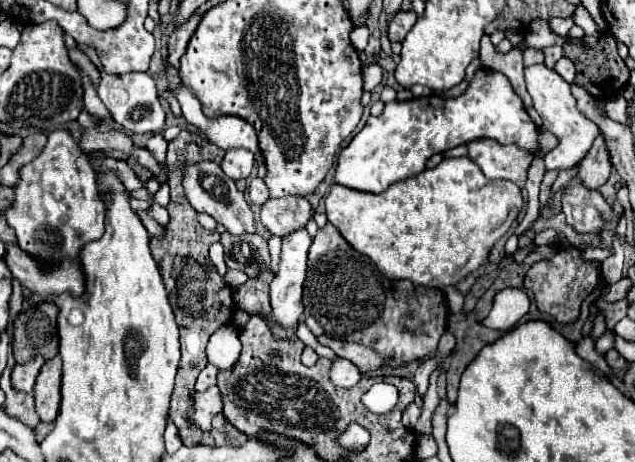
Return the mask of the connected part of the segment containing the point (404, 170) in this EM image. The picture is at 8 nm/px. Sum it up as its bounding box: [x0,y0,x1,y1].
[335,68,539,194]

